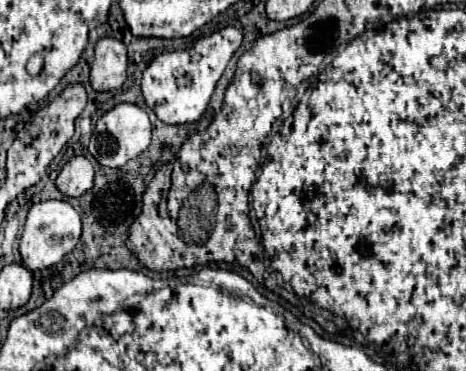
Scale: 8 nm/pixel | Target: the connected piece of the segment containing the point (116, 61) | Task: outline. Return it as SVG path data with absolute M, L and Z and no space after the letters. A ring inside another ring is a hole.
M100 39L90 71L92 89L98 93L120 89L126 81L126 67L128 55L124 43L118 39Z

